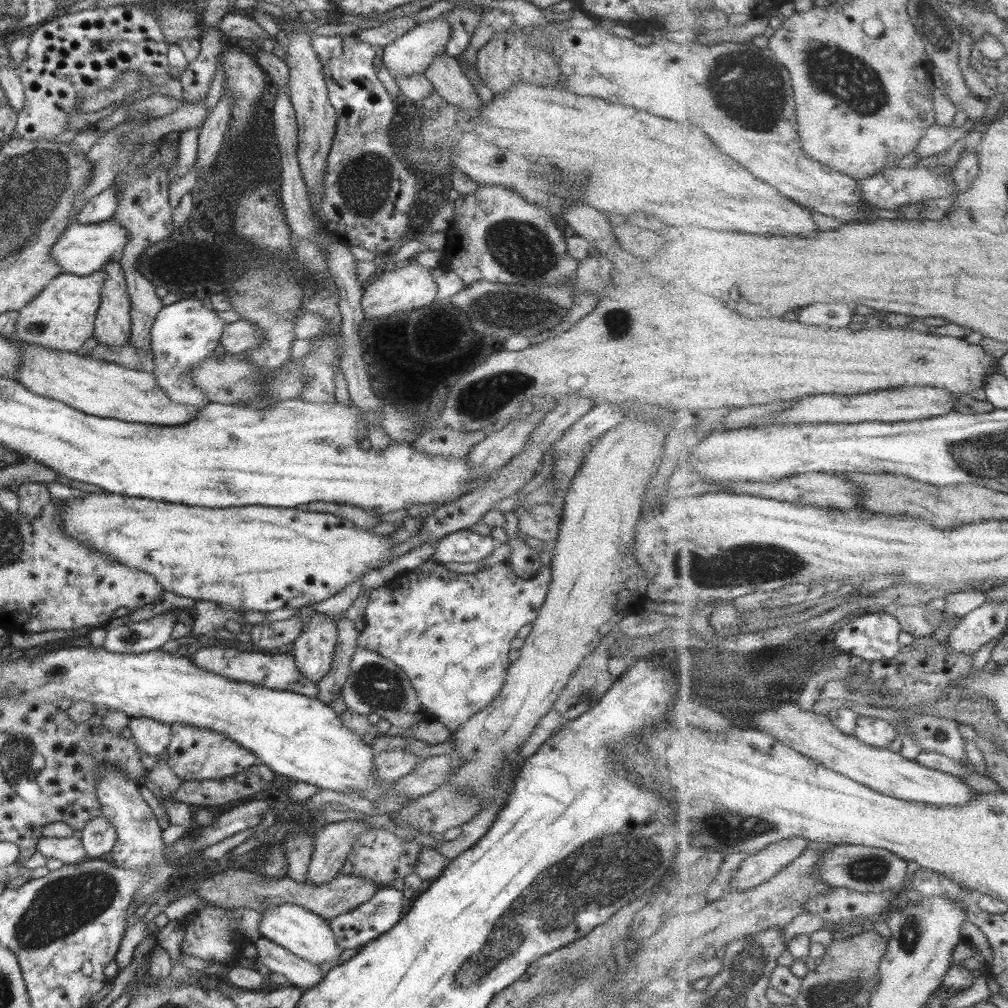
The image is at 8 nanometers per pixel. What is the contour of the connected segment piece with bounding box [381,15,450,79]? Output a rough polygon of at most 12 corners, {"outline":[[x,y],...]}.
{"outline":[[441,15],[415,25],[383,47],[393,79],[422,74],[444,54]]}

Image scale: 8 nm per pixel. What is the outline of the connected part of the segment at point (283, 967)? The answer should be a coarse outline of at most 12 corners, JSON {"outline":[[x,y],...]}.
{"outline":[[259,938],[256,962],[285,976],[287,985],[307,989],[323,976],[318,965]]}

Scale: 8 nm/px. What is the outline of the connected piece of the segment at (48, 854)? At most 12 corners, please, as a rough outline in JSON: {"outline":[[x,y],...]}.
{"outline":[[39,837],[34,849],[63,865],[85,862],[75,837]]}

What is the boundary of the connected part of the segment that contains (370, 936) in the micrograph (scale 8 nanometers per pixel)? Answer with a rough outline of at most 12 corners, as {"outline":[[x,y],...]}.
{"outline":[[383,886],[328,920],[337,949],[358,950],[401,918],[401,891]]}

